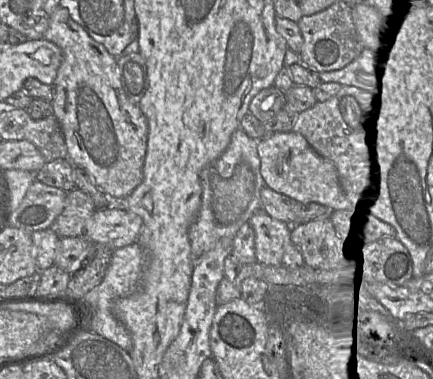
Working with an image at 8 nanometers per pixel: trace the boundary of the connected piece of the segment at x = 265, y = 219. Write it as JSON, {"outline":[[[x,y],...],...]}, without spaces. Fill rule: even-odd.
{"outline":[[[263,208],[248,222],[255,232],[257,261],[266,265],[282,265],[284,250],[291,242],[291,225],[272,218]]]}

